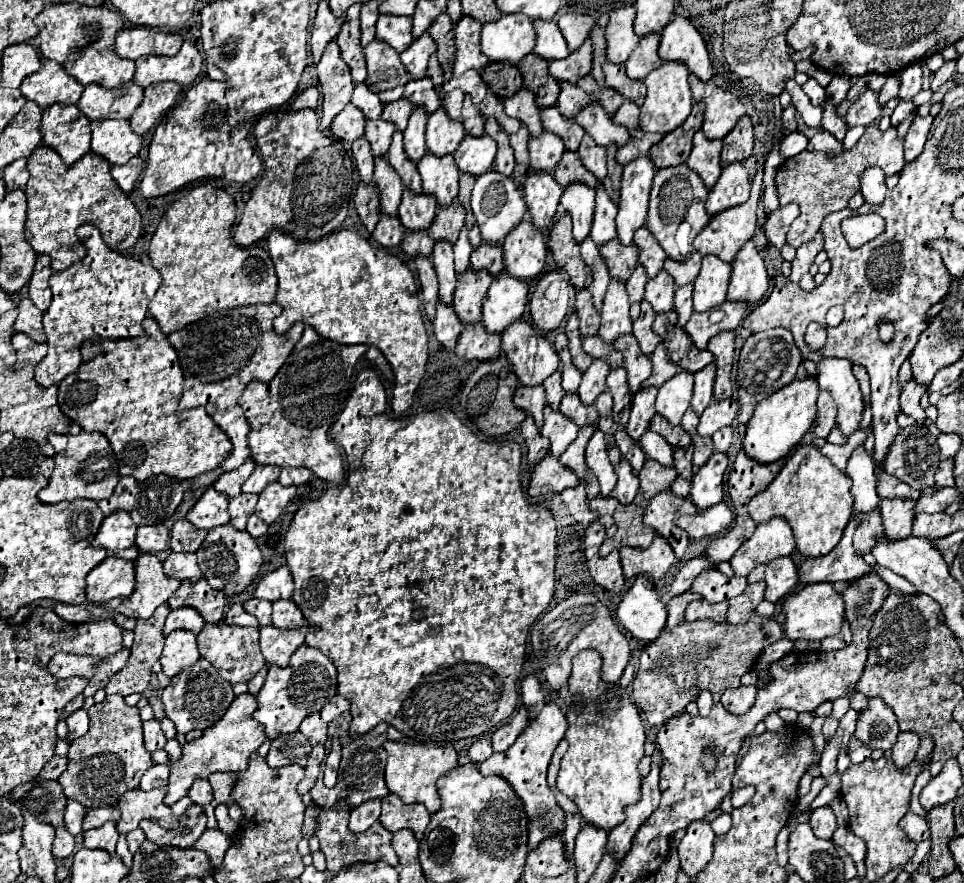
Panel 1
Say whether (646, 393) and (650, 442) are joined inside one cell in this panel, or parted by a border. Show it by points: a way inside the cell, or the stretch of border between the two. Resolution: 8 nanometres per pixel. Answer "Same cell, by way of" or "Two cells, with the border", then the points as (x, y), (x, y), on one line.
Two cells, with the border (639, 442), (640, 437), (649, 428)

